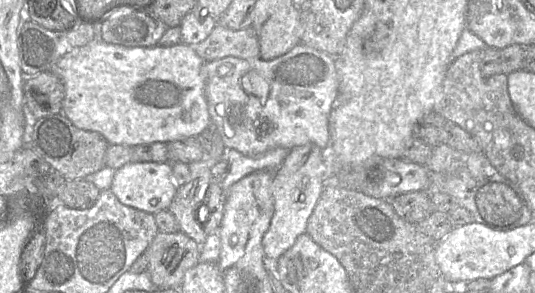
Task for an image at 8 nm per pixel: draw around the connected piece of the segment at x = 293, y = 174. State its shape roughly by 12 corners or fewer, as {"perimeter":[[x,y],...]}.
{"perimeter":[[295,147],[274,172],[262,239],[277,260],[306,233],[325,187],[323,151]]}

